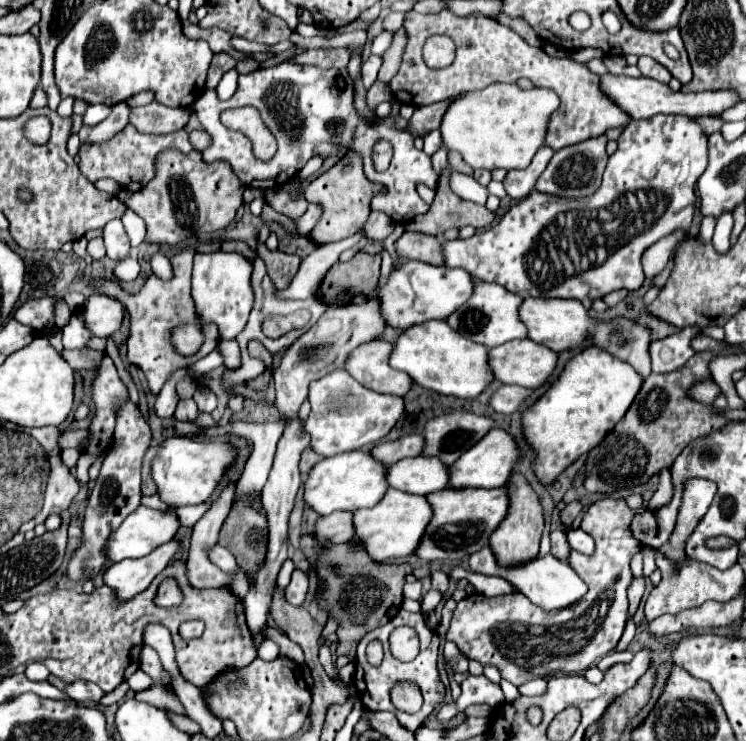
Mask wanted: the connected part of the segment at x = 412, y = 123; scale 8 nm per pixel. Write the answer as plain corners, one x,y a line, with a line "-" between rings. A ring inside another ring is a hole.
449,102
417,106
405,130
413,136
425,136
425,134
437,130
441,124
441,114
445,114
445,106
449,106

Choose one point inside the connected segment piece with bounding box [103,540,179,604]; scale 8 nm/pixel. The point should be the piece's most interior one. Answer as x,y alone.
127,579

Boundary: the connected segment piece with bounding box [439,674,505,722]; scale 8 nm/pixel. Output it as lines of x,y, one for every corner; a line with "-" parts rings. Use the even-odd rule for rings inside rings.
469,674
461,682
461,690
463,692
461,692
459,700
455,700
453,704
447,704
447,706
441,708
441,712
439,712
439,720
441,722
457,716
459,712
465,712
465,708
469,704
489,704
491,708
499,708
505,702
501,686
495,684
495,682
491,682
483,674
481,676

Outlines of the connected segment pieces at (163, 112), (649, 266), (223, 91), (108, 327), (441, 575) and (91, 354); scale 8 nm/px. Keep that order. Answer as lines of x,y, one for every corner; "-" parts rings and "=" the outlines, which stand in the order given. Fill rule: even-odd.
151,102
147,106
133,108
129,122
143,134
171,134
185,128
189,116
189,108
167,108
159,102
=
675,230
673,234
661,238
659,242
655,242
649,250
645,250
645,258
643,258
643,270
647,278
655,278
669,262
675,246
685,240
685,234
681,230
=
229,70
229,72
223,74
223,78
221,78
219,86
217,86
217,94
219,94
221,100
229,100
235,94
235,90
237,90
237,76
239,76
237,70
=
93,294
83,306
83,324
93,336
107,338
121,328
123,306
105,294
=
433,572
431,574
431,584
433,584
435,590
445,594
449,590
449,576
445,572
=
84,347
82,349
74,350
64,349
61,355
73,369
93,371
93,368
99,364
105,353

